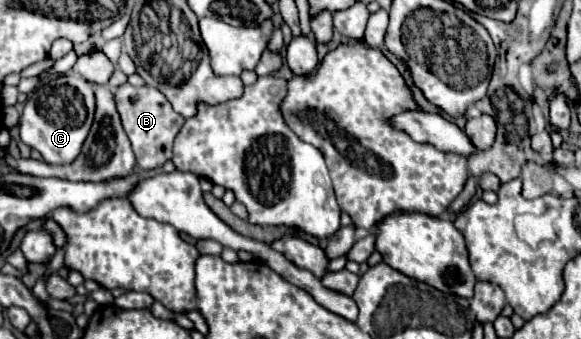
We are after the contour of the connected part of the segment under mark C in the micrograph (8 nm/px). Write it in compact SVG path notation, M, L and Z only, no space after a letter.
M66 73L46 83L40 83L24 105L20 117L20 139L28 147L40 151L46 163L70 163L78 157L82 143L88 135L94 117L94 91L92 85L74 75Z

